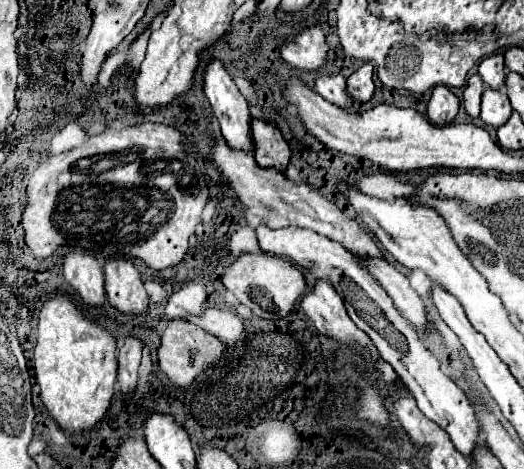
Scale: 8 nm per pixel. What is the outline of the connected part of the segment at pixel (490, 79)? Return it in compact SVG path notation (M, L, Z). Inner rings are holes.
M491 54L485 56L479 64L479 76L483 84L489 88L503 88L505 82L505 64L503 64L503 54Z

